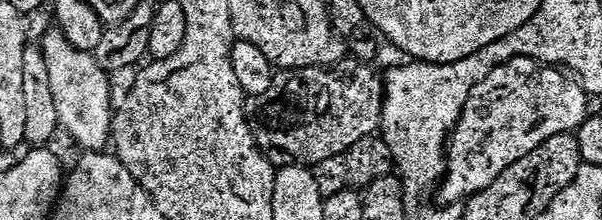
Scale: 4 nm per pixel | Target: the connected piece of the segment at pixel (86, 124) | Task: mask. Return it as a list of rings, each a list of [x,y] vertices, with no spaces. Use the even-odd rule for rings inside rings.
[[[51,31],[44,37],[42,48],[46,68],[50,74],[50,92],[54,95],[54,107],[58,107],[60,129],[68,132],[84,151],[104,151],[113,140],[112,85],[109,74],[98,67],[95,56],[78,51],[58,31]]]

